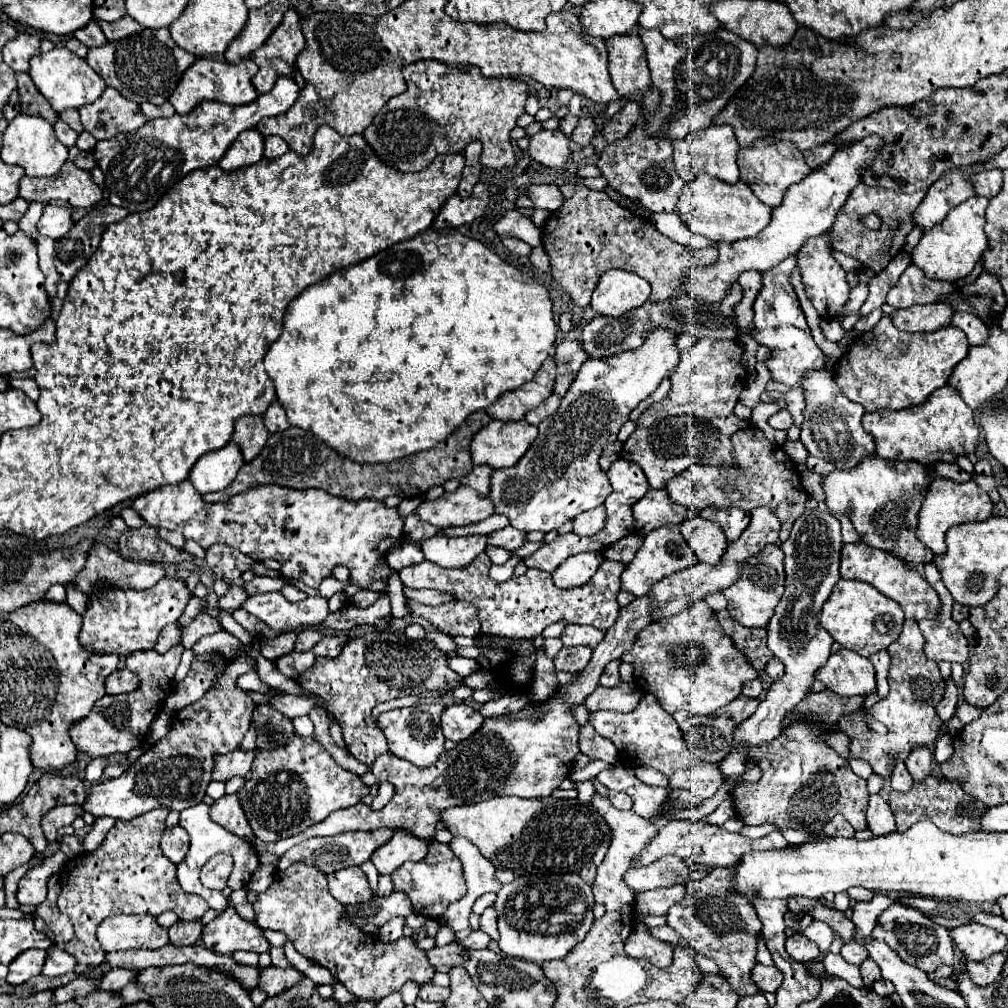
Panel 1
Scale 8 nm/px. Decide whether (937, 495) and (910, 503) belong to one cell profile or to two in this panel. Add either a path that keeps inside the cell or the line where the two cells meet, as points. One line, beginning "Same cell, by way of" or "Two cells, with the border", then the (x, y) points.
Two cells, with the border (935, 476), (935, 479), (928, 487), (920, 513), (918, 513), (917, 528), (919, 542), (928, 549), (931, 549), (935, 556)

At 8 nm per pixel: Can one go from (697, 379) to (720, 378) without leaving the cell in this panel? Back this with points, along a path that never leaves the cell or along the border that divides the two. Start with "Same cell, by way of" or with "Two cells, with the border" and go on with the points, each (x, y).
Same cell, by way of (721, 372)

